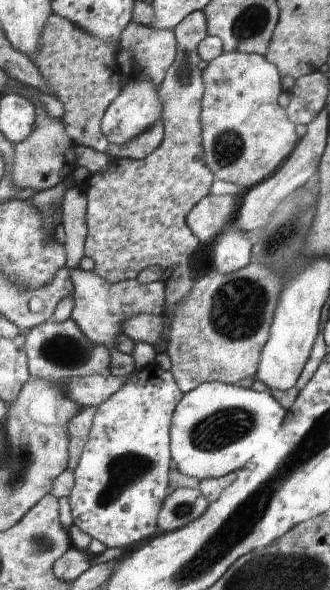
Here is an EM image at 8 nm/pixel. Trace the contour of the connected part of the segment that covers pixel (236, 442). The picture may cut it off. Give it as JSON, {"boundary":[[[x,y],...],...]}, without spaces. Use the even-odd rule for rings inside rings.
{"boundary":[[[204,382],[183,394],[171,418],[171,451],[176,470],[190,478],[226,477],[227,474],[252,466],[272,438],[284,430],[288,409],[284,409],[269,391],[256,391],[221,382]]]}

